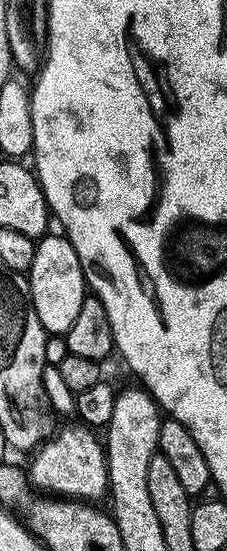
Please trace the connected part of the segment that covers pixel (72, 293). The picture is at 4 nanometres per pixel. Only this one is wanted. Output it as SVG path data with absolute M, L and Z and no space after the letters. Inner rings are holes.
M49 232L37 242L35 260L31 260L31 268L27 272L39 323L49 336L64 336L71 328L79 308L83 308L83 300L87 296L85 273L79 264L79 256L68 238L60 233Z

